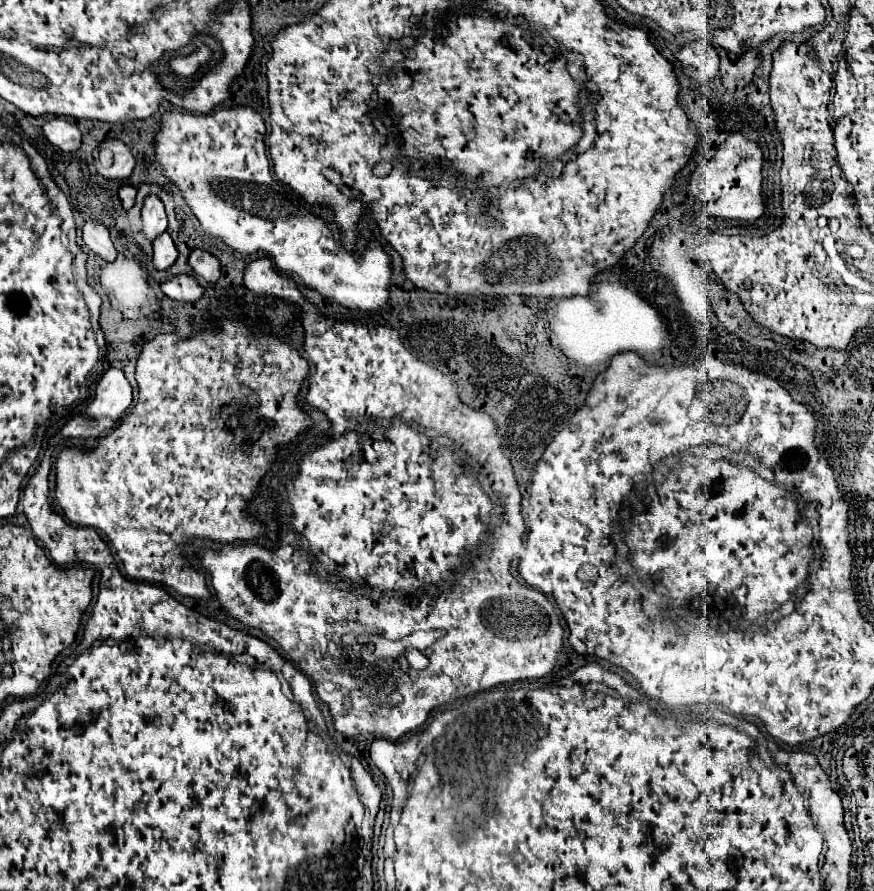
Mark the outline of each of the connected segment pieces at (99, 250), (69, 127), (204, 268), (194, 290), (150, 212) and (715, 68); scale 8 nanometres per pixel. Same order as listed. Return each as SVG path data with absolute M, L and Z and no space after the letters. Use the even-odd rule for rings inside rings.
M87 221L83 225L83 243L97 253L99 257L103 257L105 261L115 261L117 251L109 239L109 231L105 225L95 223L95 221Z
M61 119L47 121L43 125L43 133L47 141L61 151L77 151L81 147L81 131L77 129L75 123L61 121Z
M191 251L189 255L189 267L193 269L195 275L203 277L207 283L215 283L219 277L221 277L221 267L219 267L219 261L209 255L207 251Z
M187 275L167 279L161 285L161 289L169 299L181 301L181 303L195 303L203 295L203 289L197 285L197 281L193 277L187 277Z
M149 195L145 199L143 211L141 211L141 219L143 219L143 233L145 233L145 237L149 241L153 241L155 237L159 237L161 233L167 231L165 207L163 207L163 203L155 195Z
M705 39L693 41L687 47L683 47L677 53L677 59L683 65L683 73L691 81L697 81L701 85L711 83L719 73L719 55L715 47Z

